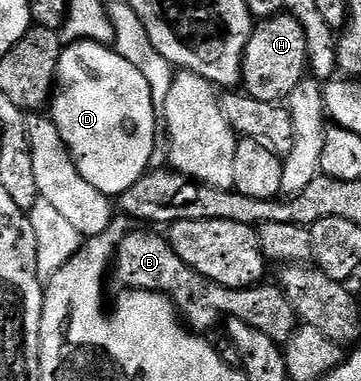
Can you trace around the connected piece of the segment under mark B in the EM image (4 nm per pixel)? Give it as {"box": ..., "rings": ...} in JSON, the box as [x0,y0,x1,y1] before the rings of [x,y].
{"box":[112,232,300,343],"rings":[[[146,232],[150,233],[130,233],[127,237],[123,236],[114,250],[112,277],[115,277],[123,285],[121,287],[123,290],[146,289],[150,293],[165,293],[174,302],[177,312],[184,318],[185,324],[199,335],[209,334],[209,329],[218,320],[221,322],[223,319],[229,319],[231,317],[240,319],[244,323],[256,327],[256,331],[264,331],[264,335],[268,335],[268,339],[279,343],[289,341],[294,330],[299,328],[300,320],[298,313],[277,284],[270,285],[271,283],[263,283],[253,285],[251,289],[229,289],[223,285],[217,285],[209,281],[207,277],[202,277],[196,271],[192,271],[192,267],[184,264],[172,251],[170,242],[165,236],[157,237],[154,234],[157,232]]]}

